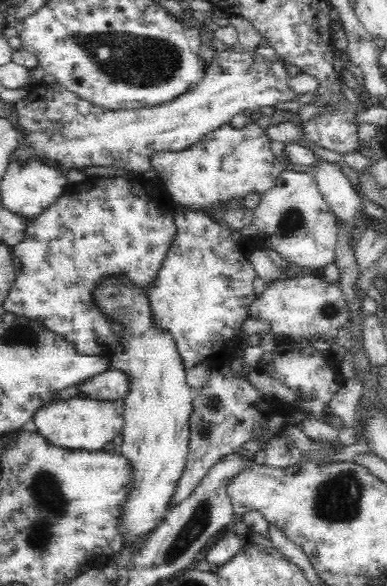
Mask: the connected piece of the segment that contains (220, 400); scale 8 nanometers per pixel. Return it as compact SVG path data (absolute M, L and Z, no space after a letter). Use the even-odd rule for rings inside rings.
M230 364L213 368L206 384L195 393L189 420L189 453L184 473L174 492L170 508L187 497L199 480L206 476L224 456L238 452L242 444L256 441L258 430L276 416L296 414L289 403L267 396L255 388L243 376L234 375Z

